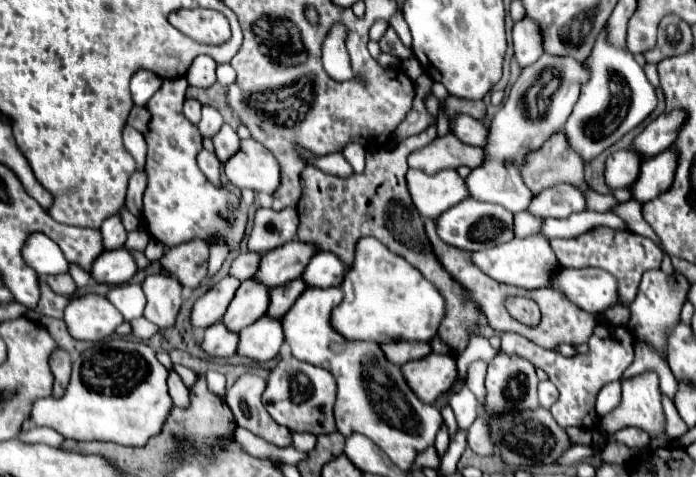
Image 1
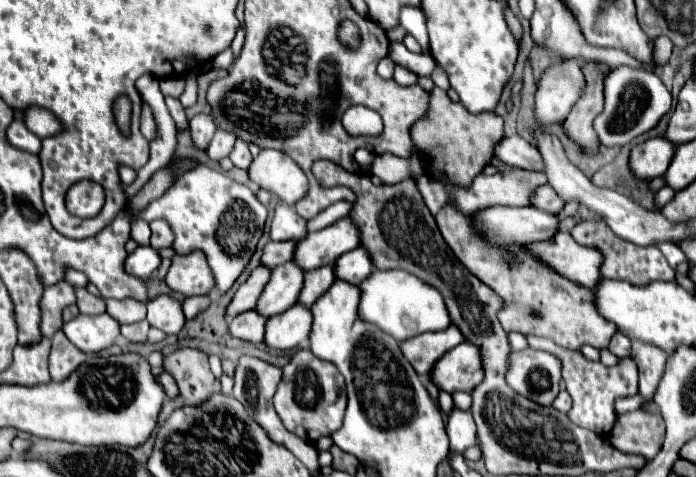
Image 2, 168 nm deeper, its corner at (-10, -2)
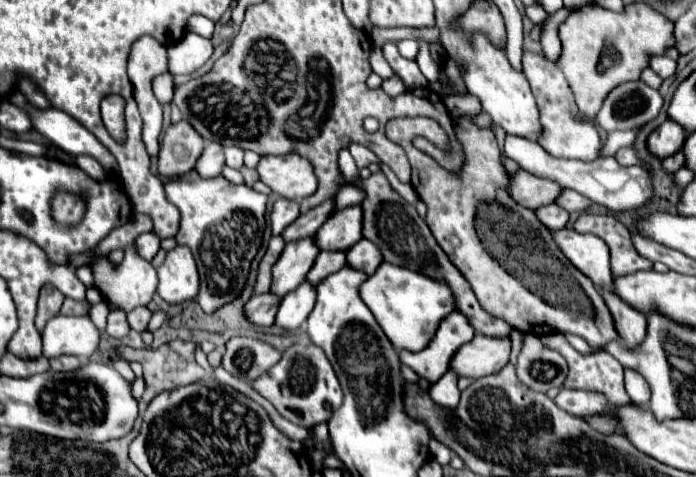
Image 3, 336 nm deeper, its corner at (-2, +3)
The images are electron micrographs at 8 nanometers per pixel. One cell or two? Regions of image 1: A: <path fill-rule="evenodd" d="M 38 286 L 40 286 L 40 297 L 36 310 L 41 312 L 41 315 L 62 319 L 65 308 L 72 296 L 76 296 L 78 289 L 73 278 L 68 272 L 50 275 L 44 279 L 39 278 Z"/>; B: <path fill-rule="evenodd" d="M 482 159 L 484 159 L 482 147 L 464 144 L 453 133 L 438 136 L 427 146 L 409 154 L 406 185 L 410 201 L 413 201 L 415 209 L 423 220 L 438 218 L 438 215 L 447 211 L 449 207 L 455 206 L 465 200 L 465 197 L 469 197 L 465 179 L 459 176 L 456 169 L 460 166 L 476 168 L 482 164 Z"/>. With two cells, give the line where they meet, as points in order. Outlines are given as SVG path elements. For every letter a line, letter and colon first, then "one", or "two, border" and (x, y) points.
A: two, border (43, 279), (54, 291), (70, 298)
B: two, border (409, 169), (419, 169), (429, 174), (445, 168), (455, 169)

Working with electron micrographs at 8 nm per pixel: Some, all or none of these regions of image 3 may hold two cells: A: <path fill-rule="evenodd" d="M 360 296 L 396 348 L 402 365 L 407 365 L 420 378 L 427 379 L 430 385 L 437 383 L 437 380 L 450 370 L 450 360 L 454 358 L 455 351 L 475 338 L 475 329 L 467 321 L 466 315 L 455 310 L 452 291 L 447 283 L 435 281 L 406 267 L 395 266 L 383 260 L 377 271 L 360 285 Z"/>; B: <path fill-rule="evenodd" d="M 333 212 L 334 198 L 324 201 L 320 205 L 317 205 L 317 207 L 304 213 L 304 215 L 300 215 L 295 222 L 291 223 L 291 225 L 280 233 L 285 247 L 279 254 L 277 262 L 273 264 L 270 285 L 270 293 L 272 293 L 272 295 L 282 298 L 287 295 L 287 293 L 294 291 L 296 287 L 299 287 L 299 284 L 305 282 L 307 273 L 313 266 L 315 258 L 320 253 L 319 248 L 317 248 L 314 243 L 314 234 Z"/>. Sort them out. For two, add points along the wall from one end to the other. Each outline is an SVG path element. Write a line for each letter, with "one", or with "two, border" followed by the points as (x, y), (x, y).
A: two, border (454, 310), (438, 323), (434, 335), (421, 350), (402, 348), (399, 352)
B: two, border (313, 236), (306, 236), (285, 244)

